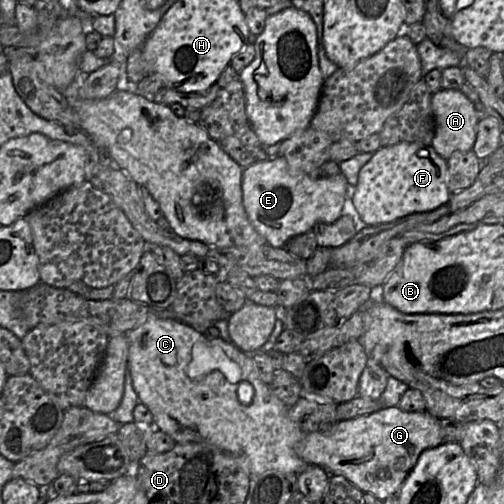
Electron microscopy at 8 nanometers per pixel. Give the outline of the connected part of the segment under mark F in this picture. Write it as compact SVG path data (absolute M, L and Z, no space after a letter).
M400 142L373 153L359 171L351 199L363 224L376 226L410 214L435 210L446 205L451 194L447 187L447 161L432 145Z

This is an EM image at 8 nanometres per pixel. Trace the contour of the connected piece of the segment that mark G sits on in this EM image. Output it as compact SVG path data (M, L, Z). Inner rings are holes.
M398 406L340 420L325 430L306 433L296 447L307 464L318 465L329 474L341 475L381 501L398 493L420 453L443 443L439 419L426 410L407 412Z

